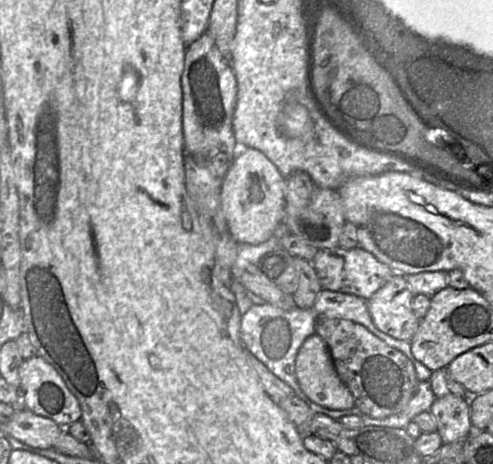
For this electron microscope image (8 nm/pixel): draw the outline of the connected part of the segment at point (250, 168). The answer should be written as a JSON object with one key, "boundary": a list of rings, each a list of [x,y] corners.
{"boundary":[[[240,148],[221,187],[221,208],[229,231],[238,243],[267,241],[286,214],[286,181],[278,168],[259,150]]]}

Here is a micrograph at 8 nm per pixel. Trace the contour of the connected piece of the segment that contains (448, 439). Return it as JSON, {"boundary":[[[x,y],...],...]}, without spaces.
{"boundary":[[[452,394],[436,398],[429,411],[443,444],[465,440],[474,432],[470,418],[470,400]]]}

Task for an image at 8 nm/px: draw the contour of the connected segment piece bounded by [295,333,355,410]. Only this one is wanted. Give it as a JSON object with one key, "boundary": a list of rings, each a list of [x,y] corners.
{"boundary":[[[317,333],[309,336],[299,348],[295,374],[300,388],[315,404],[330,410],[345,410],[355,406],[352,393],[335,369],[327,344]]]}

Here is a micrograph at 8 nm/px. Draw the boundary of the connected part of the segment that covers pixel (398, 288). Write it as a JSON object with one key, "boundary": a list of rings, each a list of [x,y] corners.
{"boundary":[[[394,273],[388,282],[368,299],[368,309],[376,327],[395,339],[410,341],[420,323],[412,309],[413,296],[405,276]]]}

